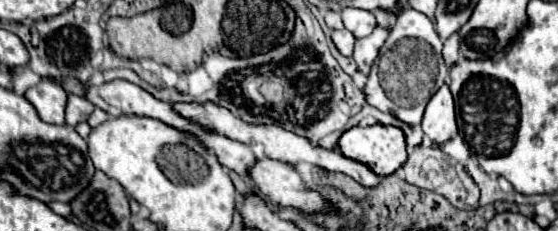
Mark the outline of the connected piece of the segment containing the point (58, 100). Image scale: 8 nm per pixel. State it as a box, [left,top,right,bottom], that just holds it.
[25,78,67,124]

